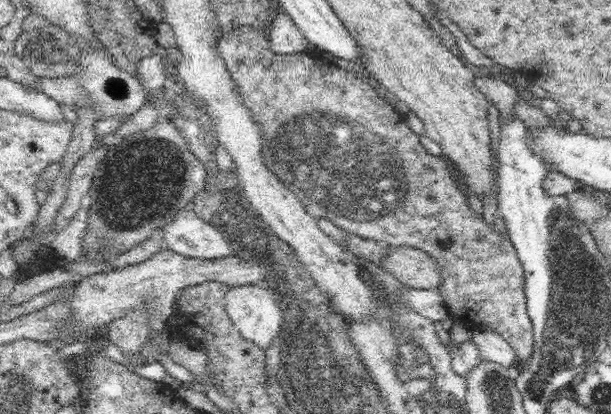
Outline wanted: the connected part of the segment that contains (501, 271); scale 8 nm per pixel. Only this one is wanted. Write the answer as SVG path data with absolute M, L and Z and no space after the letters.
M239 27L239 29L229 31L229 33L223 33L222 29L219 29L219 39L217 39L215 48L217 48L221 58L225 60L229 74L233 76L233 80L237 84L235 90L239 93L240 99L251 110L253 120L257 122L259 130L263 132L263 162L269 166L269 170L273 174L277 174L277 178L285 182L285 186L289 186L289 189L301 200L309 215L318 220L326 217L345 232L360 235L362 238L385 242L389 247L413 246L427 251L437 260L437 265L441 266L441 285L439 285L438 290L441 292L446 306L449 307L451 318L458 320L471 331L491 327L492 331L499 333L499 336L503 337L504 341L507 341L515 350L518 365L527 363L531 359L534 330L527 314L523 264L517 257L515 246L511 243L509 236L495 231L493 227L491 228L483 221L481 215L473 213L473 207L470 207L467 202L467 193L459 189L457 181L453 180L453 176L451 176L453 171L447 169L447 164L443 161L442 156L433 156L423 148L417 133L407 126L406 114L397 112L398 109L396 109L393 99L377 93L373 84L369 84L362 77L357 76L355 69L351 69L351 71L343 69L345 61L332 61L317 52L311 54L303 51L289 55L273 52L265 34L251 27Z

